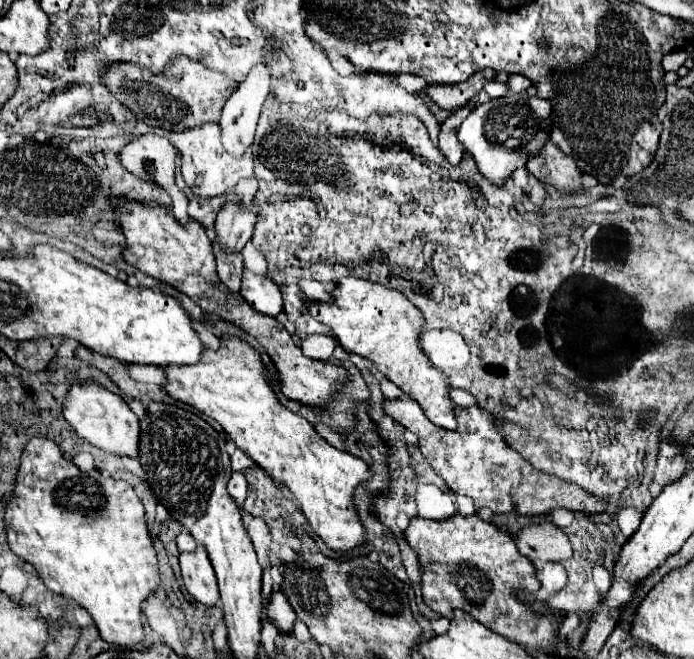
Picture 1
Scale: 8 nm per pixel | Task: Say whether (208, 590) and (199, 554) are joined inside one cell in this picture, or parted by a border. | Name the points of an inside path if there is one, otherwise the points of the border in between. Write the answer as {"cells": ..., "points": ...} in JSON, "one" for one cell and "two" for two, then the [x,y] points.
{"cells":"one","points":[[212,588]]}

